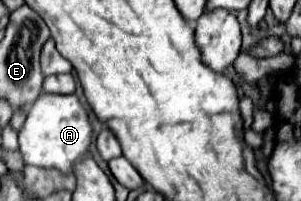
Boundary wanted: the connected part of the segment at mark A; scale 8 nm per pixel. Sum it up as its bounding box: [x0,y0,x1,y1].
[20,93,94,175]

